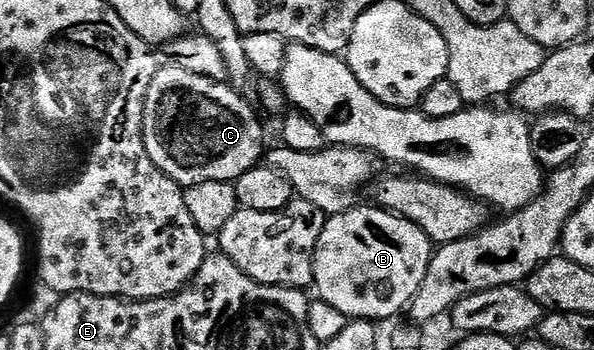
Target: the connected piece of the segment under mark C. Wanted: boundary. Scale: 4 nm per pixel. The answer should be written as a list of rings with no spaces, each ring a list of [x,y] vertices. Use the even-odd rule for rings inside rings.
[[[159,66],[153,76],[153,80],[149,84],[147,95],[143,101],[143,147],[145,152],[149,152],[149,160],[153,160],[153,164],[162,174],[168,174],[172,180],[184,188],[196,186],[197,184],[205,184],[206,182],[235,183],[242,174],[249,172],[260,163],[261,157],[265,152],[265,145],[263,146],[263,126],[259,123],[254,112],[251,111],[250,104],[239,93],[238,89],[232,88],[226,81],[197,76],[193,72],[185,72],[185,68]]]

